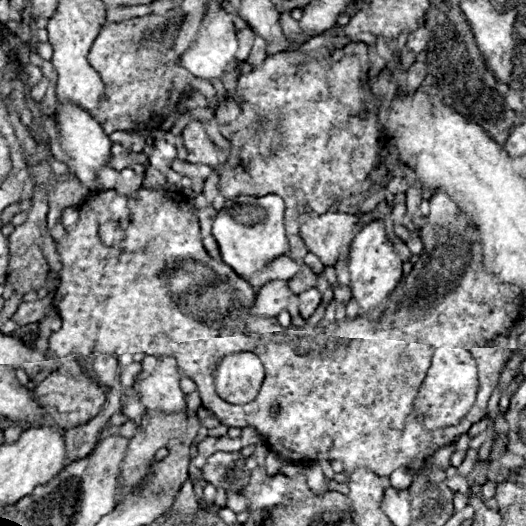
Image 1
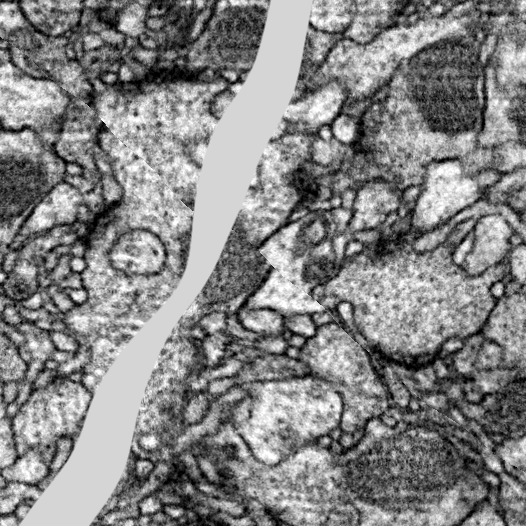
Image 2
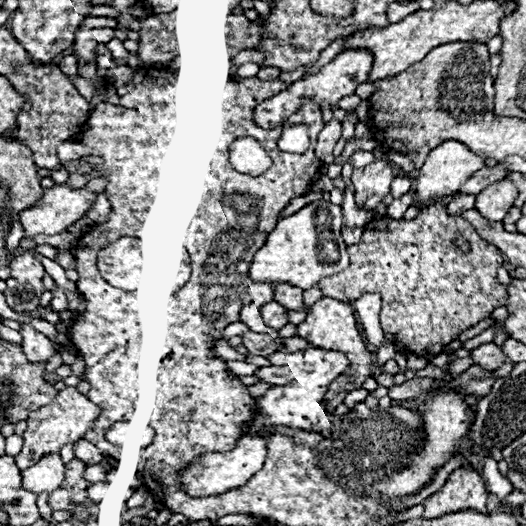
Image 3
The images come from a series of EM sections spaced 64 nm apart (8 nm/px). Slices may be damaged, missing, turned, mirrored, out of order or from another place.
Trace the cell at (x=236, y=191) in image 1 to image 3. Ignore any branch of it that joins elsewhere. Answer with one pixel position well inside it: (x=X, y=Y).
(x=352, y=236)

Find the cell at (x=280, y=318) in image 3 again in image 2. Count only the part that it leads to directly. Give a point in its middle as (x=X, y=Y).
(x=268, y=345)

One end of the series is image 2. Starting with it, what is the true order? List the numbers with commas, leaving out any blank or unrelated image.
2, 3, 1

